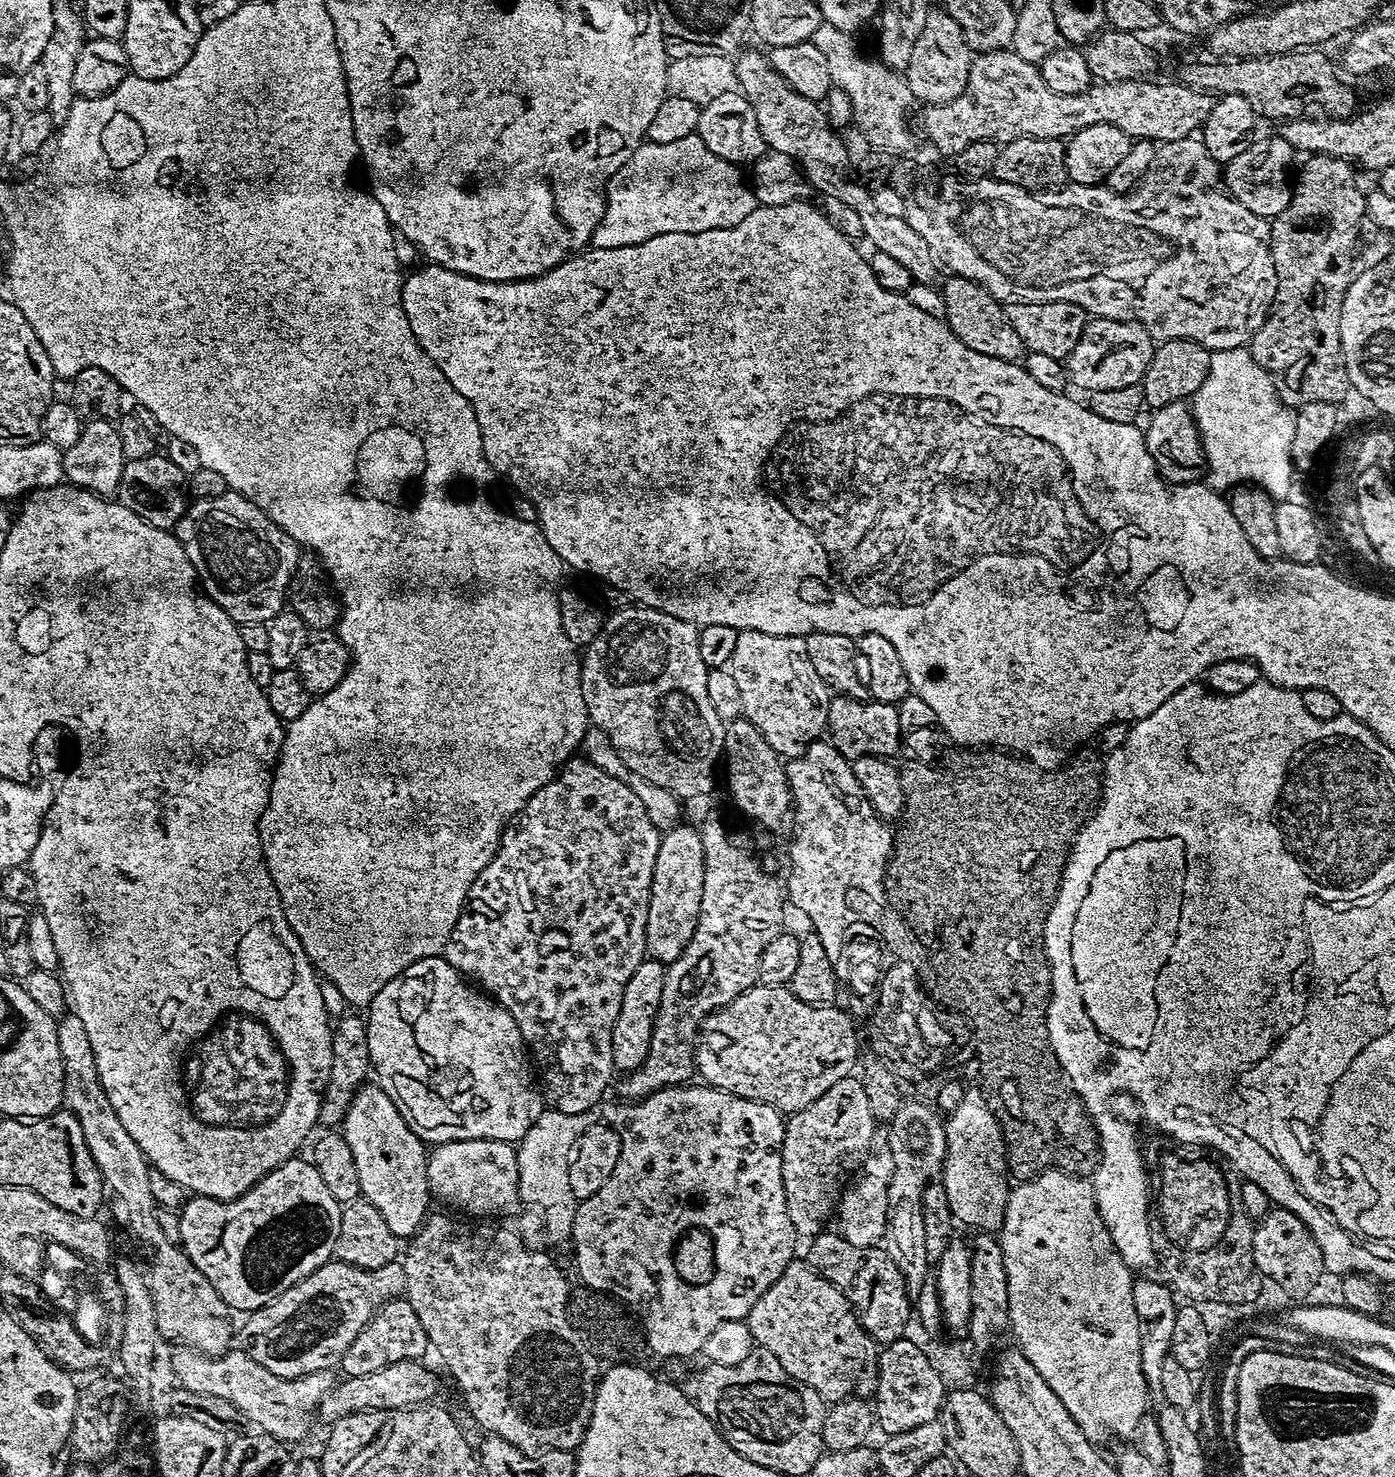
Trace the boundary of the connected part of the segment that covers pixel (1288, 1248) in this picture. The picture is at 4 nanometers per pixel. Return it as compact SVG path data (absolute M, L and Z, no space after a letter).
M1274 1206L1253 1227L1252 1253L1257 1273L1265 1281L1273 1280L1288 1296L1306 1298L1314 1282L1318 1282L1326 1271L1322 1250L1318 1250L1314 1234L1310 1234L1306 1222L1302 1222L1298 1214L1290 1214L1285 1208Z

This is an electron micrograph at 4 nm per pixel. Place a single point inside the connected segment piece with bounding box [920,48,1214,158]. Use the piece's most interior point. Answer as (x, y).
(1005, 99)

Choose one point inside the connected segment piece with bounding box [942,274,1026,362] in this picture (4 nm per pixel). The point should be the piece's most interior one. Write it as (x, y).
(972, 314)

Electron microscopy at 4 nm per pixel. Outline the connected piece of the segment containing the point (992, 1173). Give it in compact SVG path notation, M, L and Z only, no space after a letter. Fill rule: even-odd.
M965 1091L962 1102L958 1102L958 1106L947 1117L948 1153L944 1159L942 1183L946 1190L946 1202L950 1202L950 1210L959 1223L961 1220L964 1224L973 1224L973 1229L996 1234L999 1233L1001 1226L1004 1224L1004 1211L1010 1191L1007 1176L1009 1173L1006 1171L1004 1130L1000 1127L1000 1123L996 1121L994 1113L984 1103L983 1091L975 1091Z

